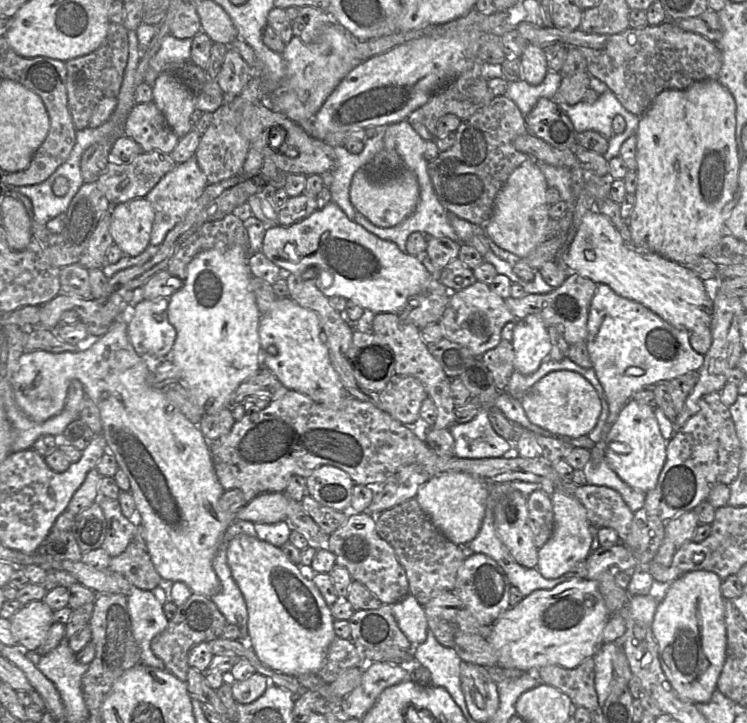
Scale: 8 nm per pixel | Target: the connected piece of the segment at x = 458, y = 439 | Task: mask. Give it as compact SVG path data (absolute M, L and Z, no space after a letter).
M482 409L471 421L449 428L454 437L454 454L459 458L503 457L514 446L493 428L489 410Z

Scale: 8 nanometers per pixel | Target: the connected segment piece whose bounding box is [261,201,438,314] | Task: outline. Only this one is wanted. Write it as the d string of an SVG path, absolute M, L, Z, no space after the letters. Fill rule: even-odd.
M332 201L302 221L268 228L261 252L282 271L291 274L301 275L308 268L316 268L316 286L325 296L342 296L375 314L400 313L409 299L426 292L438 275L431 272L416 255L402 252L394 242L379 238L349 219ZM323 271L333 276L329 287L323 287L320 281Z

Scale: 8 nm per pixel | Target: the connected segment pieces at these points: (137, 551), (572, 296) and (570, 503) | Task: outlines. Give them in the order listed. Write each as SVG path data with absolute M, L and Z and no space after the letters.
M140 524L127 548L111 558L110 570L123 576L132 587L152 591L160 585L162 578L151 560Z
M571 272L564 283L546 294L526 294L521 298L508 297L505 303L516 319L522 319L530 314L540 317L547 328L559 328L569 345L585 342L587 339L587 321L591 301L598 284L577 272Z
M555 490L551 496L554 513L554 528L551 537L538 548L537 569L546 579L555 579L570 571L582 560L587 560L591 554L592 525L587 518L587 512L582 503L575 497Z

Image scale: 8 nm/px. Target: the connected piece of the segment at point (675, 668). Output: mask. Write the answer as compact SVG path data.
M705 570L684 574L665 587L650 627L658 644L662 671L677 694L693 704L710 701L713 692L717 689L717 681L726 659L727 632L725 599L721 593L722 581L716 573Z

